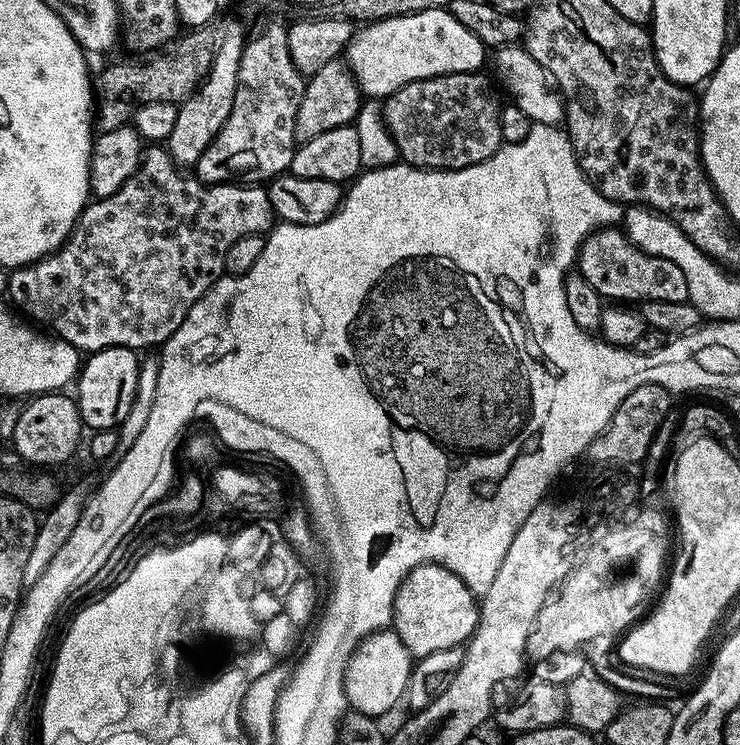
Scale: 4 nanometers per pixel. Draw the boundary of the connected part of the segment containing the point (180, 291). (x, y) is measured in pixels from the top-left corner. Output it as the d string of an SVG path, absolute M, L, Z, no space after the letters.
M152 146L149 148L149 152L147 149L141 155L140 165L136 168L136 172L117 192L109 196L93 199L85 207L84 211L76 219L76 224L72 227L71 234L68 235L68 239L64 241L64 245L61 248L56 249L55 252L42 257L40 260L36 260L33 264L26 264L23 268L15 269L8 278L7 299L25 317L31 318L40 326L49 324L52 327L49 329L55 335L59 336L61 340L70 342L84 354L100 352L103 348L117 347L133 350L148 348L144 350L152 350L152 347L155 349L157 346L163 345L164 341L172 337L174 330L178 330L178 326L182 326L182 322L186 318L188 311L194 306L194 302L198 302L198 298L205 296L213 284L220 279L226 250L230 250L230 246L234 246L234 242L238 242L238 238L242 238L246 234L267 233L274 224L274 213L268 201L267 187L243 182L203 184L201 180L196 179L195 175L185 174L176 167L176 164L168 157L167 147Z

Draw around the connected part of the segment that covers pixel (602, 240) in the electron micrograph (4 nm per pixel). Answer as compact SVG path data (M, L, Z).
M616 226L588 233L580 244L578 271L584 275L586 282L590 282L590 286L594 286L594 290L598 290L601 298L612 302L682 302L688 299L686 277L682 270L678 270L678 266L674 266L674 262L666 258L658 258L638 250L638 246L629 242L628 237Z

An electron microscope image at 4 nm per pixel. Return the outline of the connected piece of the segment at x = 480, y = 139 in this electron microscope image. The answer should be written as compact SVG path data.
M459 72L420 79L399 88L385 99L383 120L396 144L399 157L407 164L420 168L464 169L485 161L503 145L501 136L501 105L497 104L489 82L483 73Z

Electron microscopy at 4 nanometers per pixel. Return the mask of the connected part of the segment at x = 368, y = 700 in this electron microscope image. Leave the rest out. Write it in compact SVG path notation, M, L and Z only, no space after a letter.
M394 630L371 632L349 659L344 676L344 696L355 711L383 718L404 696L414 672L414 657Z

